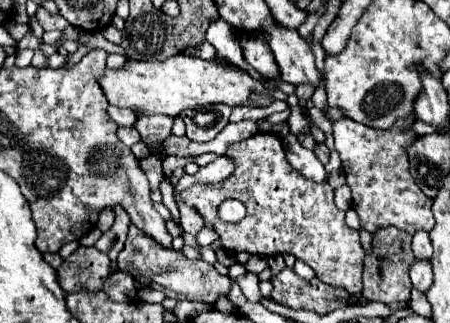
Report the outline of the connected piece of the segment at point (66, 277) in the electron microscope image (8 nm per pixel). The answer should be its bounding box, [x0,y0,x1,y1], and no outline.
[57,246,109,294]

